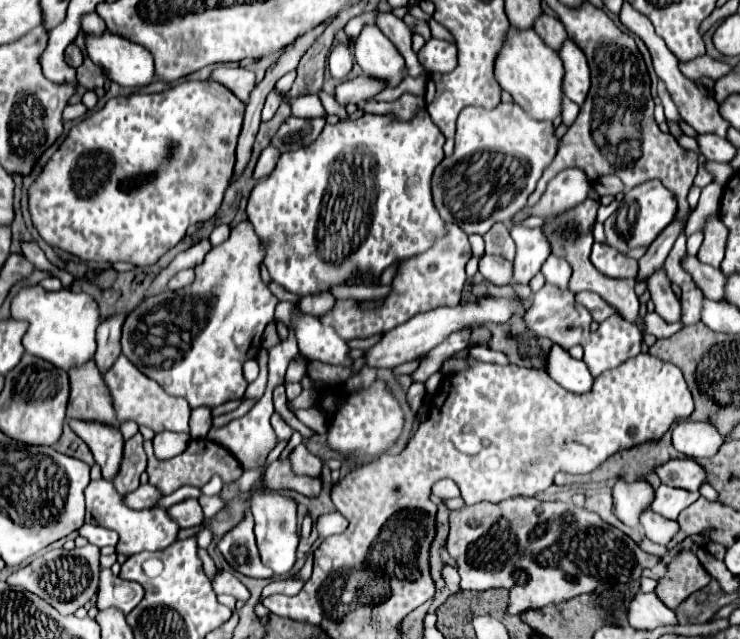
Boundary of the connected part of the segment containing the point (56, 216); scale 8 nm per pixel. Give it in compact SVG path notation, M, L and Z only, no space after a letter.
M182 82L178 86L166 88L160 94L134 94L128 98L112 98L106 102L106 106L98 112L92 112L84 122L76 124L68 138L62 142L58 152L50 158L50 162L44 166L44 172L36 178L36 182L30 188L30 214L34 220L34 226L38 228L40 236L50 244L58 246L66 252L76 254L78 258L86 262L116 262L124 260L136 266L146 266L158 262L160 256L164 256L170 248L174 248L186 234L188 226L206 222L210 220L216 210L222 204L224 190L230 184L232 170L234 170L234 160L236 160L236 140L242 128L244 120L244 108L246 104L226 86L218 82Z

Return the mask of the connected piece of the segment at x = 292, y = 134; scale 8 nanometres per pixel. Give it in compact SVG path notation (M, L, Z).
M292 116L280 126L278 134L272 138L272 144L280 152L298 150L300 146L312 144L320 136L324 124L326 124L326 120L322 120L322 118L320 120L302 120L302 118Z

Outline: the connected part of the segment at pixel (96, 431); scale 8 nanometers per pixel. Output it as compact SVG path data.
M70 420L72 430L90 446L96 464L102 468L106 480L114 480L120 472L124 438L120 430L110 430L110 426L98 426L98 422L74 422Z

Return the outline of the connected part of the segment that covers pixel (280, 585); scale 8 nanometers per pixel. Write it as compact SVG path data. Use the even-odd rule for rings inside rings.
M291 576L285 580L272 581L263 589L259 602L261 603L264 598L275 593L294 596L300 592L304 584L304 581L296 579L294 576Z

